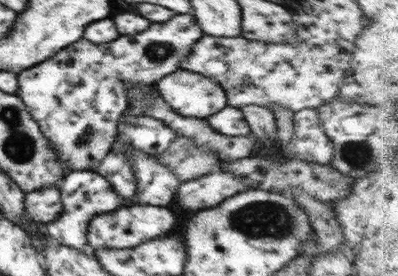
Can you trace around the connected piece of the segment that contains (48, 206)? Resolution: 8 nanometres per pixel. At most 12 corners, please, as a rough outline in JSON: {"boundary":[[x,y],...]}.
{"boundary":[[61,183],[28,192],[25,213],[46,224],[62,213]]}

